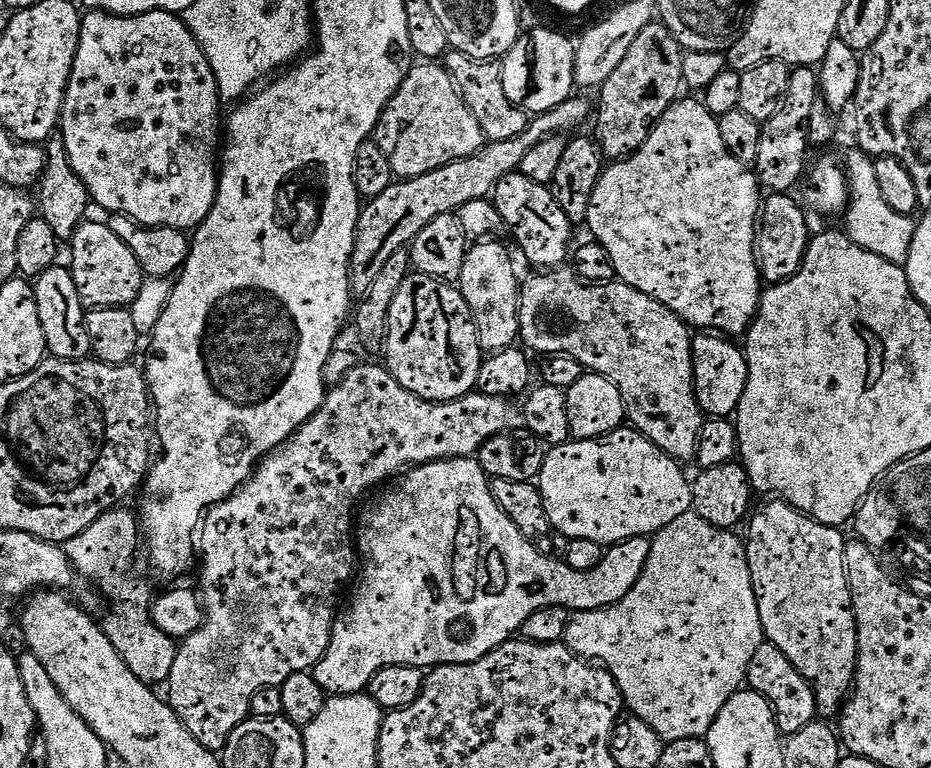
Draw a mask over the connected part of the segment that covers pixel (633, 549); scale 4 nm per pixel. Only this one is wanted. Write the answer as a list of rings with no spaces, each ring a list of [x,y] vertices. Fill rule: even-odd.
[[[635,536],[623,540],[621,544],[611,545],[607,549],[601,564],[579,572],[576,566],[566,562],[566,586],[554,588],[554,600],[558,601],[560,610],[587,610],[589,608],[607,608],[616,604],[638,582],[642,570],[652,553],[652,542],[649,537]]]

